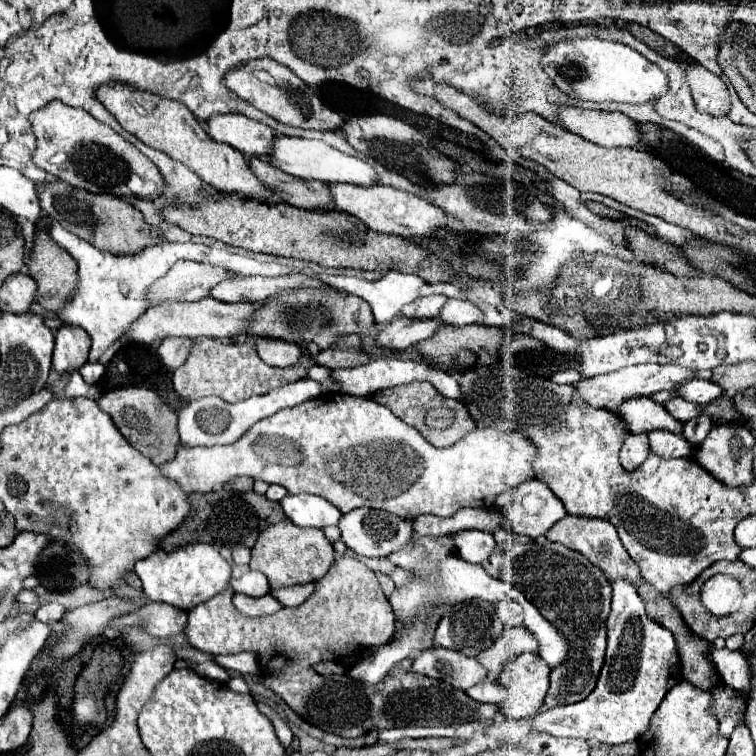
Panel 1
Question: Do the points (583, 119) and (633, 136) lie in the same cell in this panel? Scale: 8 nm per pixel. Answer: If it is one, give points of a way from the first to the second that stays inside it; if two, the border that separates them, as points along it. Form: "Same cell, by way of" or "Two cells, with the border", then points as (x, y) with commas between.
Same cell, by way of (594, 125)

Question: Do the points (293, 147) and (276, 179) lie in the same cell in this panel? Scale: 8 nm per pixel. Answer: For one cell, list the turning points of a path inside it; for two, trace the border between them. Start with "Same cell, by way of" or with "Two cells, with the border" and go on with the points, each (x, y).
Two cells, with the border (266, 158), (267, 161), (276, 165), (286, 174), (302, 178), (302, 180), (315, 180), (329, 185)

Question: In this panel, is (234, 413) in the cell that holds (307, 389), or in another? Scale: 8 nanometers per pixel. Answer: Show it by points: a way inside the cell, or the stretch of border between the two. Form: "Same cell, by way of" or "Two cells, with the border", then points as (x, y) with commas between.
Same cell, by way of (271, 406)

